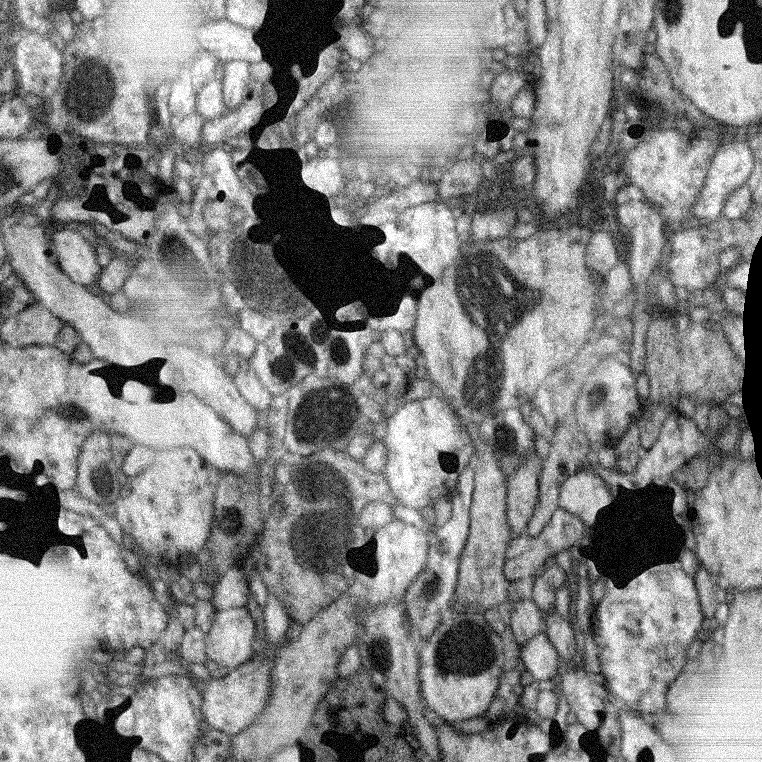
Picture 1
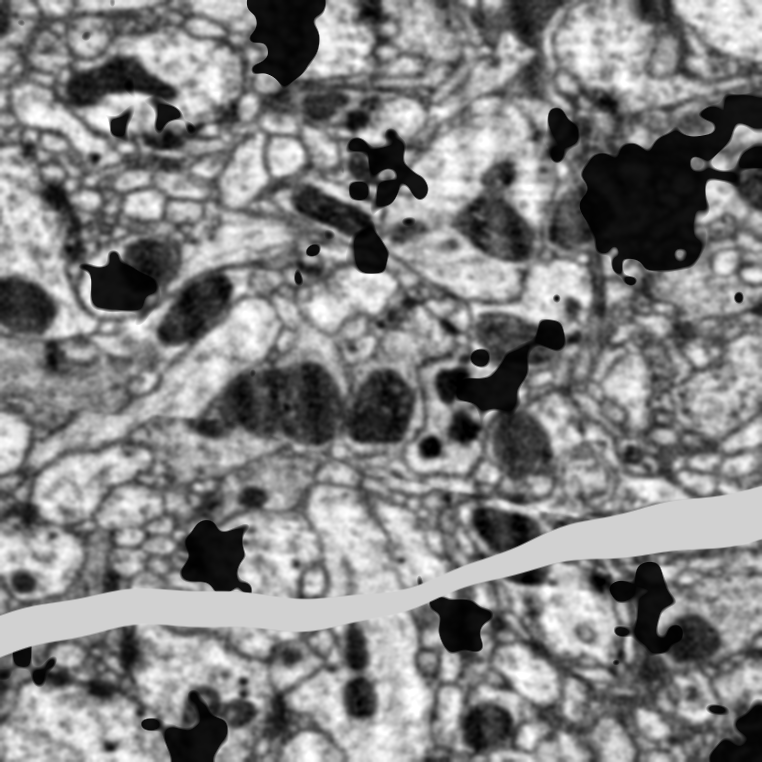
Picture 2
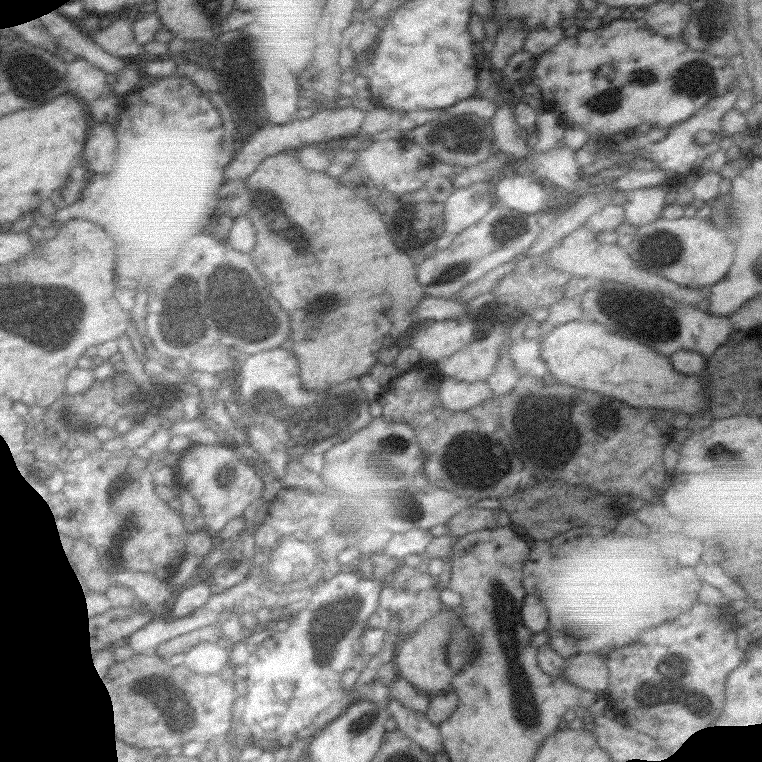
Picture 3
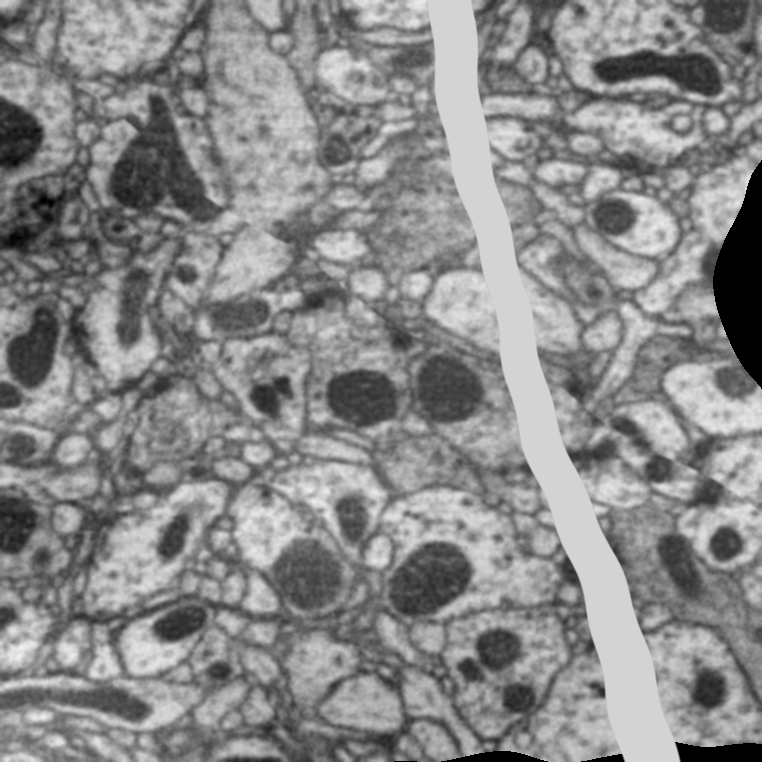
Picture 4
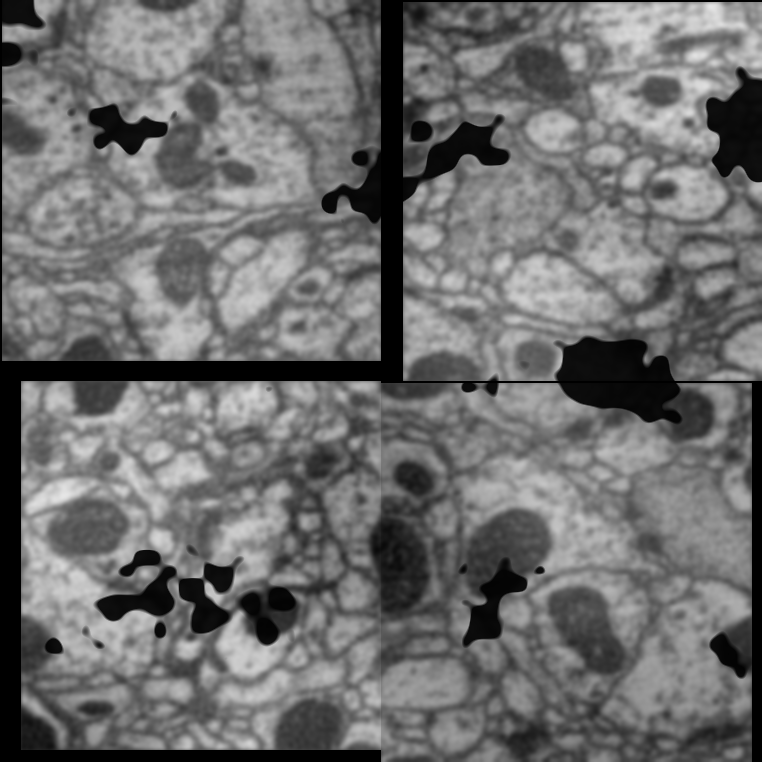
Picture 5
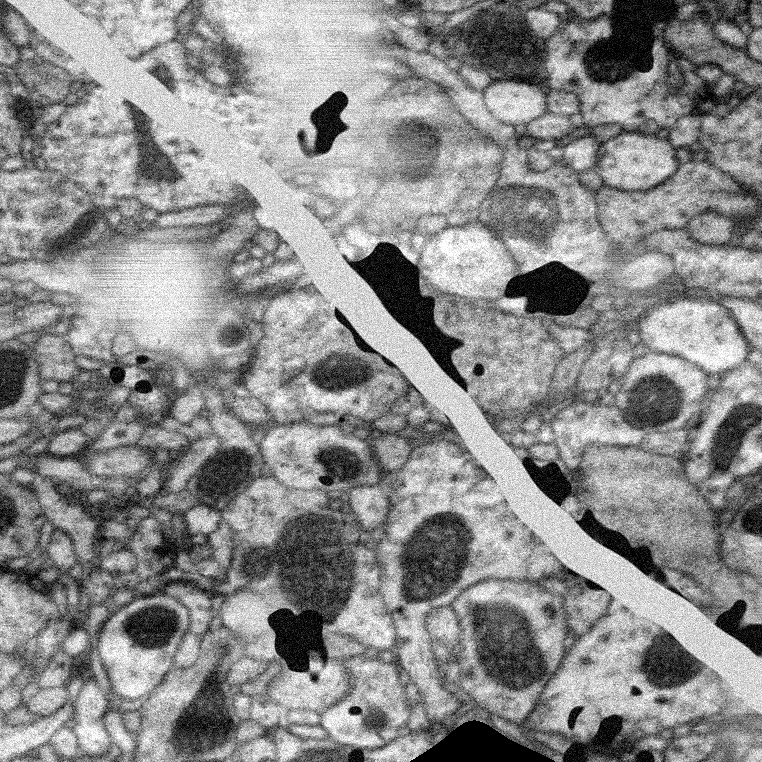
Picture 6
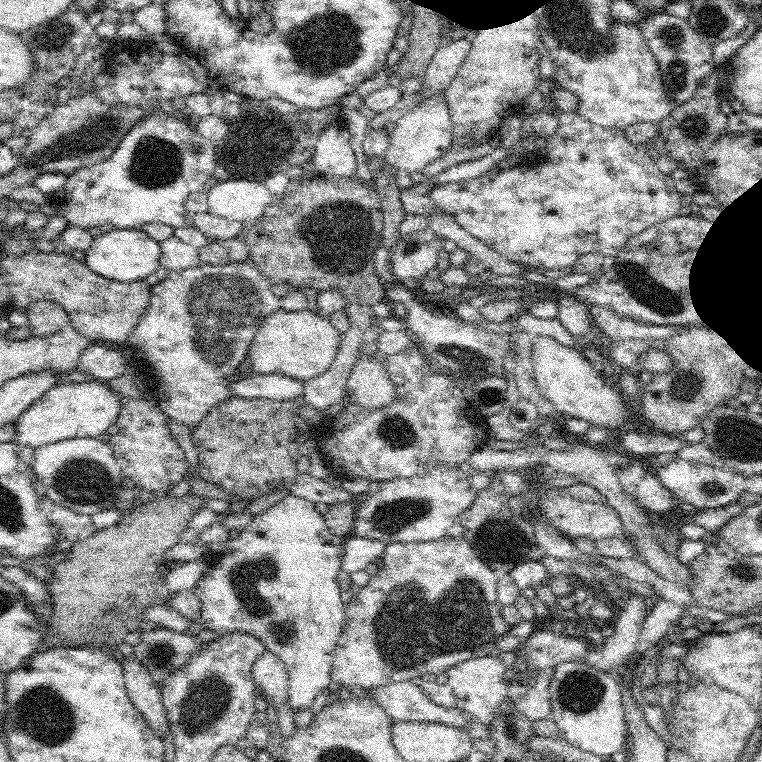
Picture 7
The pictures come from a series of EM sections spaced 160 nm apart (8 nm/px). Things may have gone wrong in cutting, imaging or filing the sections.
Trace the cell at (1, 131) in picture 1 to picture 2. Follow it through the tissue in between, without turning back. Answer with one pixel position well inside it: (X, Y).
(651, 724)

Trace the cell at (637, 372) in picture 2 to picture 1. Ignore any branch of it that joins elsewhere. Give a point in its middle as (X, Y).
(321, 178)

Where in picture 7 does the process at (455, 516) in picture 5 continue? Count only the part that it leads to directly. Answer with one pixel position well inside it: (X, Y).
(356, 553)

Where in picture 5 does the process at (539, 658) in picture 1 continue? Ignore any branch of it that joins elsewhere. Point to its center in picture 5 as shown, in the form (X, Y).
(634, 176)

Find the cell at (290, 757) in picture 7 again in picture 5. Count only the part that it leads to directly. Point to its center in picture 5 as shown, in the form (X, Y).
(455, 732)

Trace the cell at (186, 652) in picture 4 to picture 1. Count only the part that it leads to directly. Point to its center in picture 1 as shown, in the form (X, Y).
(77, 259)

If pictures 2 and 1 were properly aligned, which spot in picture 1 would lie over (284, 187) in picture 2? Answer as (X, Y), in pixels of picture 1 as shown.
(538, 504)

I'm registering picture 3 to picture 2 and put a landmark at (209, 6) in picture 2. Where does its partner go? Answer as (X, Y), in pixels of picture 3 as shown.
(546, 20)

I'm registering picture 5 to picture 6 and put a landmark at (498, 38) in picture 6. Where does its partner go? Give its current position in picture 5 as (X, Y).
(539, 73)

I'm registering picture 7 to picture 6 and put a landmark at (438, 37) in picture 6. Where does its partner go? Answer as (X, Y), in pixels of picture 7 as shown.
(312, 129)

